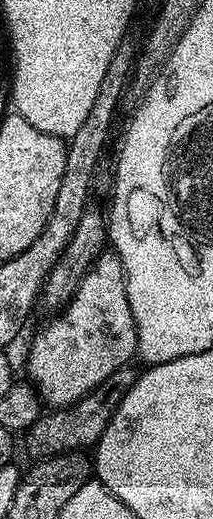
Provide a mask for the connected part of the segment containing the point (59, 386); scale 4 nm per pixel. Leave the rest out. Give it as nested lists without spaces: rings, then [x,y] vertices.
[[[112,250],[102,251],[97,261],[91,265],[89,272],[79,282],[75,294],[68,304],[56,313],[54,320],[49,320],[33,336],[29,344],[29,357],[25,360],[25,368],[29,371],[28,379],[38,396],[50,409],[72,408],[91,390],[95,390],[104,380],[109,380],[115,370],[126,367],[132,356],[138,355],[137,327],[131,314],[131,302],[127,302],[127,286],[125,271],[117,253]]]

